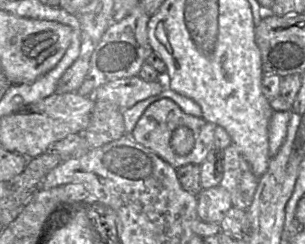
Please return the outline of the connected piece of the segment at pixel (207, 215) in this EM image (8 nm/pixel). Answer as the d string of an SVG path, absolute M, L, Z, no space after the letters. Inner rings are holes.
M221 185L201 189L197 195L197 214L205 222L219 223L232 207L231 195Z

